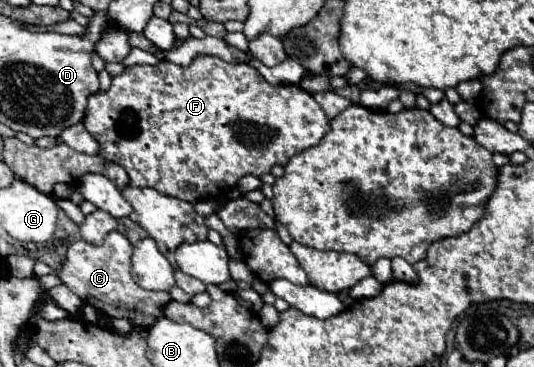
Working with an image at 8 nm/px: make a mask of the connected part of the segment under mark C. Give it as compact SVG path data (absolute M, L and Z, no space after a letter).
M112 230L108 232L102 246L90 246L88 242L82 240L74 242L68 248L60 278L70 290L74 290L84 302L92 304L96 310L112 318L126 318L134 326L150 328L162 316L164 306L170 302L170 294L140 288L132 278L130 258L132 258L132 244L124 234Z

